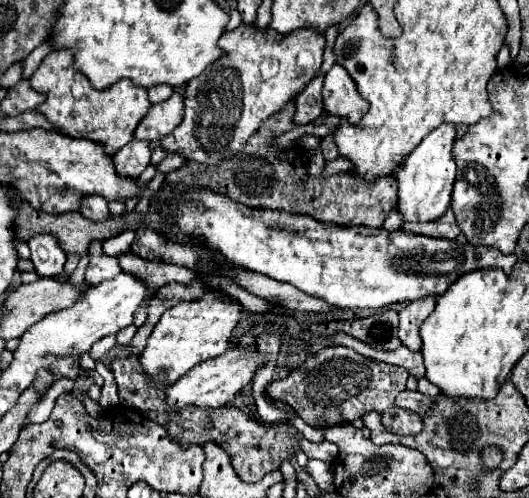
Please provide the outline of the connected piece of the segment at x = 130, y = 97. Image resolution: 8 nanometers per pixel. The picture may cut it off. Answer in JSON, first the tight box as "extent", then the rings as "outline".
{"extent":[30,49,148,155],"outline":[[[58,49],[52,51],[30,77],[30,85],[46,95],[46,103],[38,107],[50,123],[54,123],[62,133],[70,137],[84,137],[102,143],[110,155],[134,139],[134,129],[140,119],[148,113],[148,89],[134,87],[130,79],[120,79],[104,91],[96,91],[82,71],[72,69],[74,51]]]}

